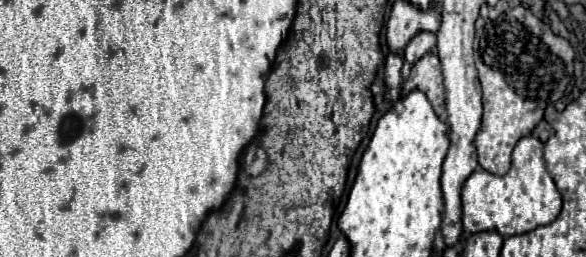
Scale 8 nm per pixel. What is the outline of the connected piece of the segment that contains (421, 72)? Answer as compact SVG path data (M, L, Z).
M427 54L427 56L421 58L417 64L413 64L411 76L409 76L409 80L403 84L403 92L401 92L401 94L407 96L407 94L413 92L413 90L421 90L421 92L429 98L435 114L437 114L441 120L447 118L447 112L445 112L445 96L443 96L445 88L443 88L441 64L439 64L437 54Z

